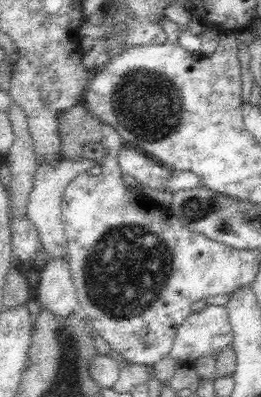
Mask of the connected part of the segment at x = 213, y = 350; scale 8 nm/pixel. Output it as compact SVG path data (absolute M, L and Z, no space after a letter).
M207 304L202 311L192 312L192 315L176 330L171 347L171 357L184 362L194 361L197 357L214 357L226 346L233 343L233 331L228 311L223 305Z

